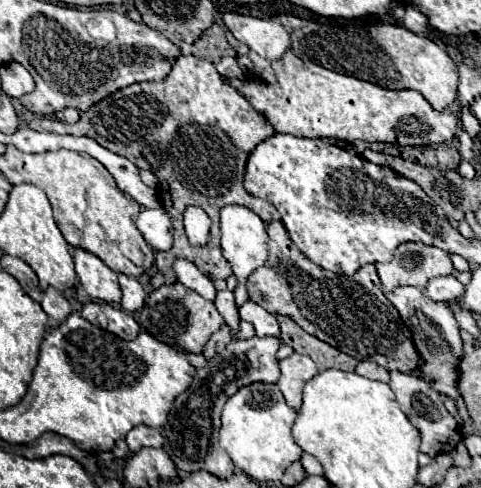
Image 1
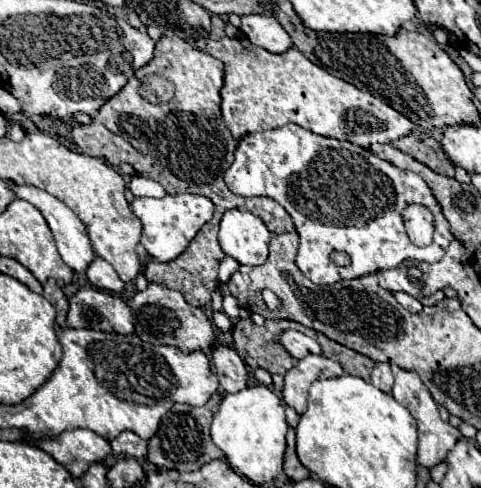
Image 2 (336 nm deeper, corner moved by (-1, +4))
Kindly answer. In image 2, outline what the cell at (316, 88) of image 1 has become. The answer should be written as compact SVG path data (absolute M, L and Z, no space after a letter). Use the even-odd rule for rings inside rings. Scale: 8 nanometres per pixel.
M208 39L206 51L224 63L222 119L234 139L254 131L296 123L316 135L350 141L368 149L372 143L392 143L414 131L414 123L388 103L346 83L308 61L296 47L276 55L252 47L246 39Z

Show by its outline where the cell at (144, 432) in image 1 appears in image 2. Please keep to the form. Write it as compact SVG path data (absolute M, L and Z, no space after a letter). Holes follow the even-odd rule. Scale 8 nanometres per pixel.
M122 431L112 443L112 451L126 455L126 457L136 457L136 459L144 459L148 453L148 443L144 439L140 439L136 433L132 431Z

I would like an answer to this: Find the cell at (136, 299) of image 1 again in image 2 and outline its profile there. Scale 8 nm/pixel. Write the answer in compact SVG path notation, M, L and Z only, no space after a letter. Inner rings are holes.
M96 257L92 261L86 275L88 275L88 281L98 289L106 289L106 291L112 291L112 293L122 293L124 287L126 287L126 283L116 275L114 267L100 257Z

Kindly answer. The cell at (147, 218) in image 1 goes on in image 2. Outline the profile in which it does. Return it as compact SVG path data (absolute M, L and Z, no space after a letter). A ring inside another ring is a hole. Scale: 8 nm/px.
M166 195L162 199L148 199L148 197L138 197L132 201L132 211L134 215L142 221L144 229L142 229L142 247L148 251L148 255L152 255L158 261L172 261L176 259L186 247L188 243L194 239L194 235L200 231L200 227L212 217L212 203L202 197L202 205L200 199L196 195Z

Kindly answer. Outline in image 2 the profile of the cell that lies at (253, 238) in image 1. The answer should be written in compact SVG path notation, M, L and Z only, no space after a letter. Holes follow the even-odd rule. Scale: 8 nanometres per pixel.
M230 209L222 215L220 221L220 247L228 257L234 257L240 265L262 265L268 257L268 243L270 243L272 233L264 225L264 221L250 211L240 211L240 209Z

